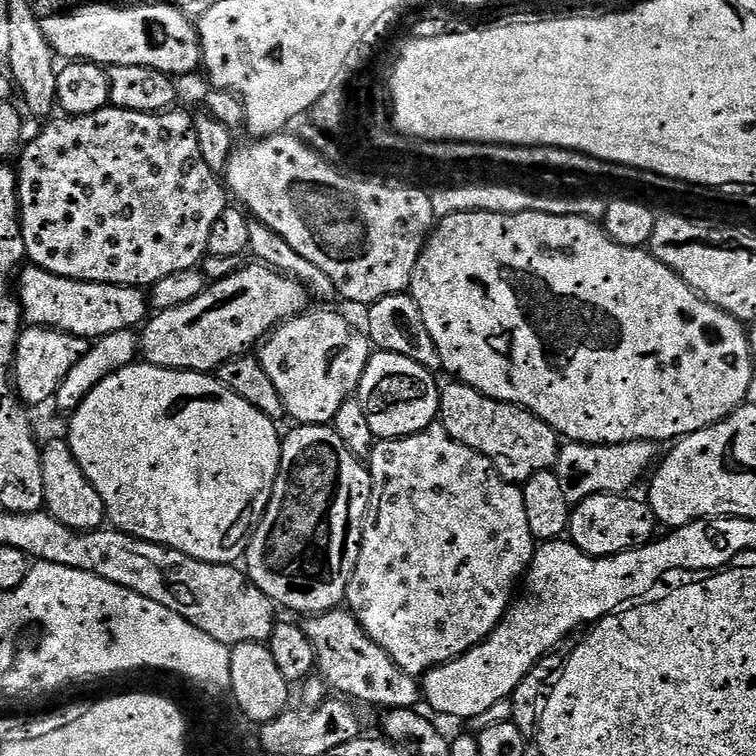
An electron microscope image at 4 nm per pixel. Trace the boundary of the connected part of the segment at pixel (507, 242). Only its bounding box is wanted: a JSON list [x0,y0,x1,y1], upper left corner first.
[410,212,754,446]

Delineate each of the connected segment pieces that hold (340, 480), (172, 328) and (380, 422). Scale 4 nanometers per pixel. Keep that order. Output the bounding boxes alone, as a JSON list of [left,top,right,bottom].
[[246,424,372,617],[139,262,310,374],[358,351,441,441]]

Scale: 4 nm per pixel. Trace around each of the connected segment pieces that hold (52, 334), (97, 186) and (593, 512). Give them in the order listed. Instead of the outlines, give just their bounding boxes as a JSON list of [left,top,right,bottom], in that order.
[[14,326,89,405],[16,106,226,286],[567,494,658,556]]

